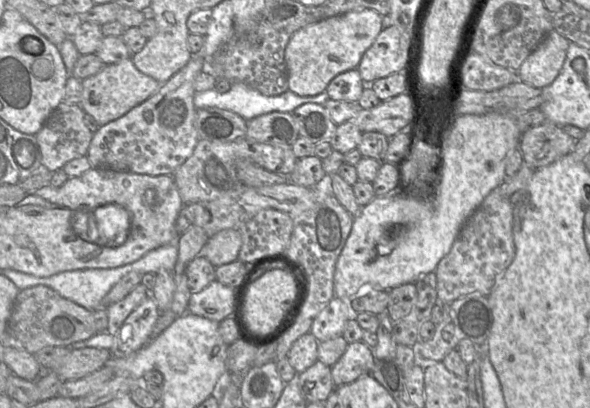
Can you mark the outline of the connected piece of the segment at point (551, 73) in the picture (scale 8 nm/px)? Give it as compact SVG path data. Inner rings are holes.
M552 30L518 69L519 79L536 88L550 85L559 75L570 42Z

